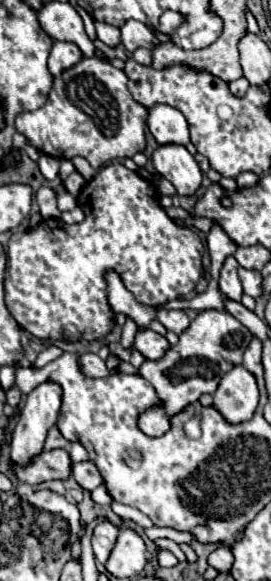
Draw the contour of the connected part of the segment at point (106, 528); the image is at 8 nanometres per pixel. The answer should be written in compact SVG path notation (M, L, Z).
M112 522L96 524L94 534L92 534L92 548L94 548L94 556L98 562L104 564L108 560L112 548L114 548L116 536L118 536L118 528Z

